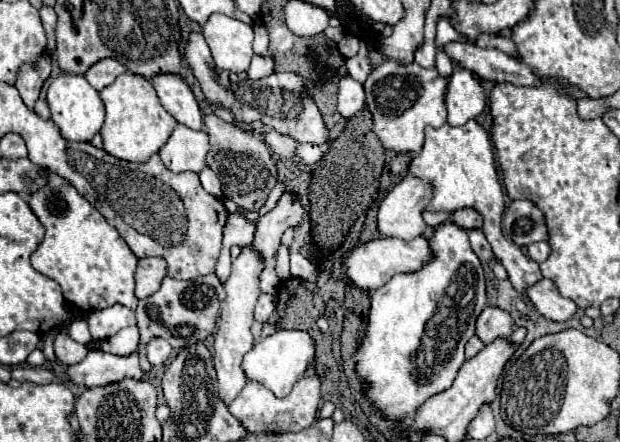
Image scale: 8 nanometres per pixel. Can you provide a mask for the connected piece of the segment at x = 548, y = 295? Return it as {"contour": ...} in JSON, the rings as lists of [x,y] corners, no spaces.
{"contour":[[[542,279],[526,289],[526,295],[534,309],[550,321],[568,321],[576,313],[576,303],[562,297],[550,279]]]}

